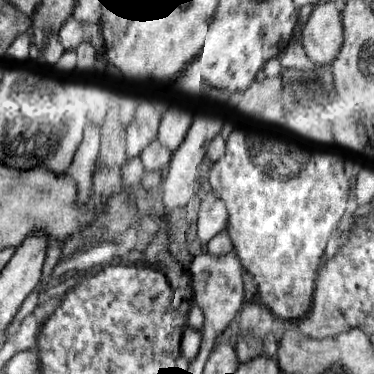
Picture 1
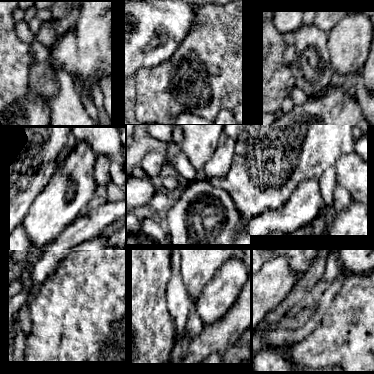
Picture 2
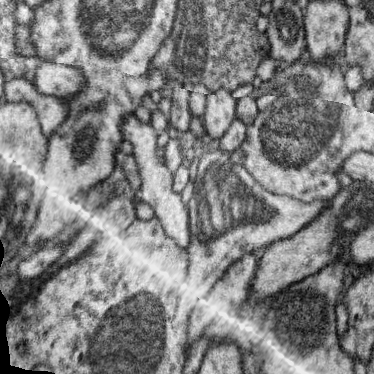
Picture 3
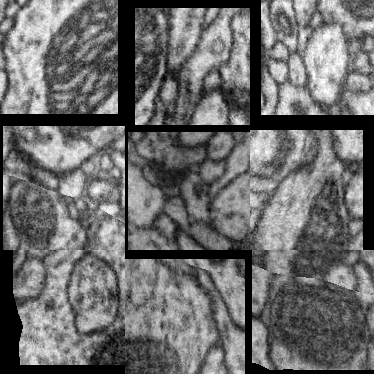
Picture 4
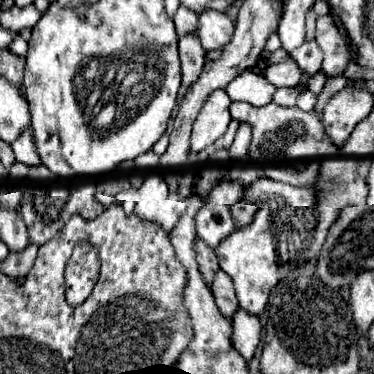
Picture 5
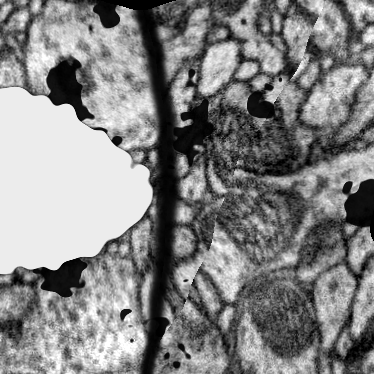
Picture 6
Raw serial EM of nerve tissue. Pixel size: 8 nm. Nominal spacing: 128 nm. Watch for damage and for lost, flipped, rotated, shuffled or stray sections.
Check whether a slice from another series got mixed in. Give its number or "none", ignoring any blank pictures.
none

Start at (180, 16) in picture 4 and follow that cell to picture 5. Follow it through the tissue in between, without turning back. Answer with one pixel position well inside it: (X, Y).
(214, 29)

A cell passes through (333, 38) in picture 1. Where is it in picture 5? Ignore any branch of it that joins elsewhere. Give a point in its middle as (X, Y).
(351, 105)

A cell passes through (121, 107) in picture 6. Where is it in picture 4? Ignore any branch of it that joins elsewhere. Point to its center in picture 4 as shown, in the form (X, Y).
(29, 48)

